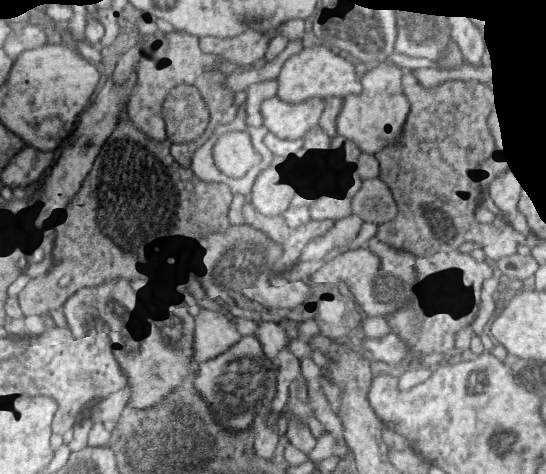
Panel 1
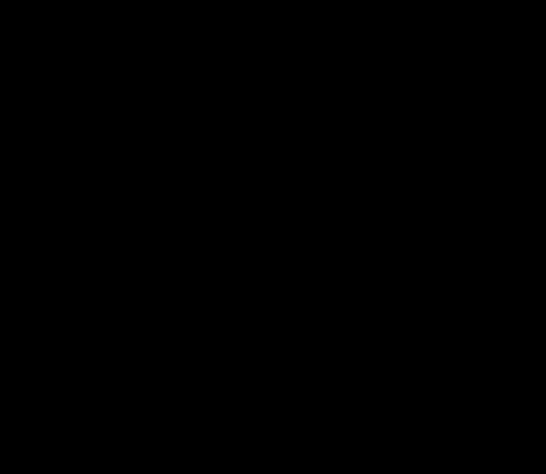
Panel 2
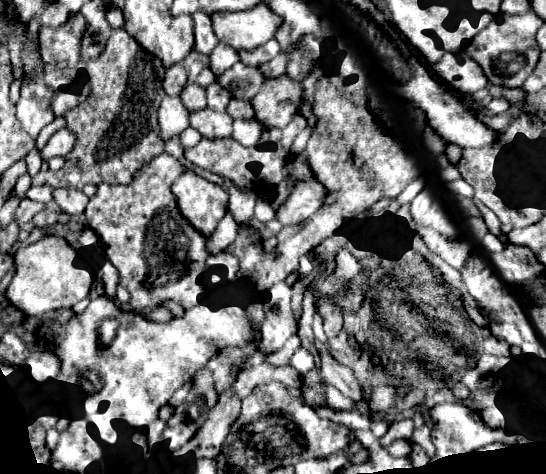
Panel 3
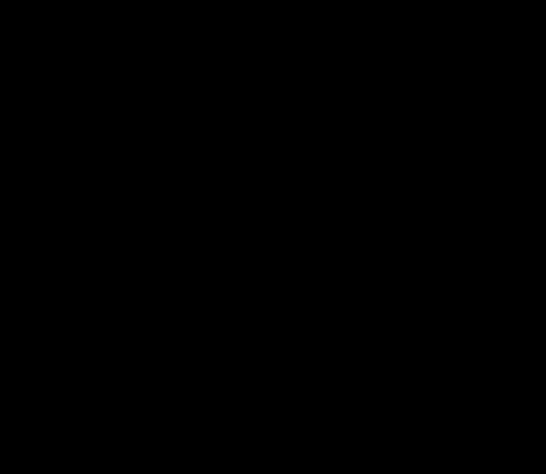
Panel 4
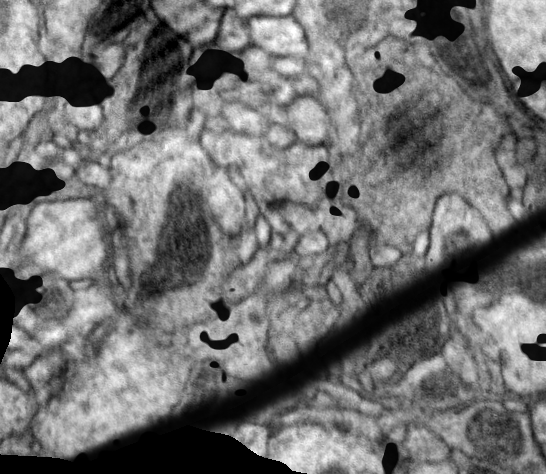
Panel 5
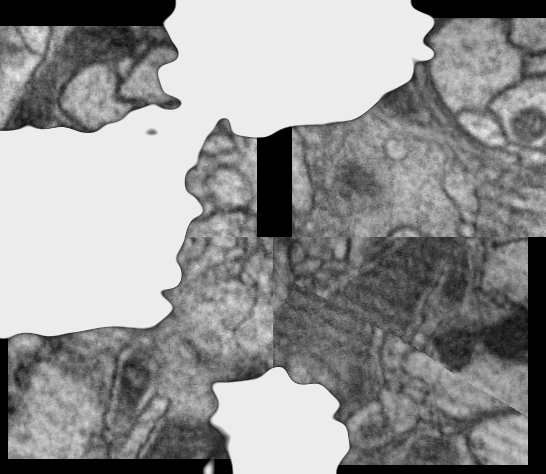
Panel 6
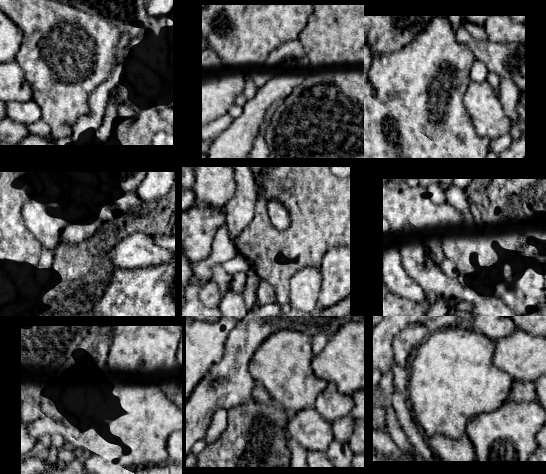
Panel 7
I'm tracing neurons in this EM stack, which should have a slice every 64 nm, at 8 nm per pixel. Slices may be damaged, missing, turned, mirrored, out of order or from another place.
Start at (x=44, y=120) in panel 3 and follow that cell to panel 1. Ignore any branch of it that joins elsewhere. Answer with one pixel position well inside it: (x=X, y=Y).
(x=504, y=193)

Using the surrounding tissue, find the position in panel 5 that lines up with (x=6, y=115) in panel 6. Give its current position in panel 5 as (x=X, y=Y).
(x=95, y=5)

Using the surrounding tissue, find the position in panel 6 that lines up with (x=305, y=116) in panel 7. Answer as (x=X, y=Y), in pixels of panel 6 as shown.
(x=171, y=448)

